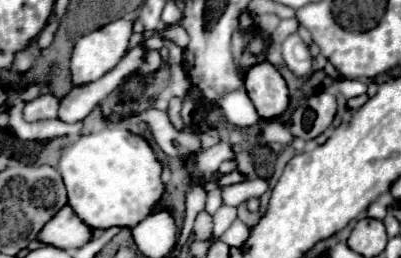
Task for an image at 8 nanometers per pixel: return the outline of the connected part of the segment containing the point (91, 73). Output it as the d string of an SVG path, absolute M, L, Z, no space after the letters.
M121 18L79 38L71 56L73 84L89 84L115 68L129 48L131 34L131 24Z

